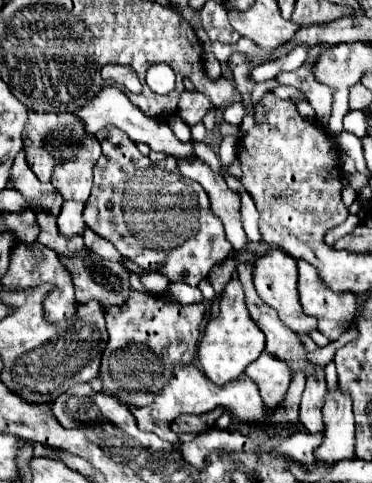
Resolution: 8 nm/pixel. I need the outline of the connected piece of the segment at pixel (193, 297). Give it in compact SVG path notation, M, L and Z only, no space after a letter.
M169 283L169 287L161 293L167 299L173 299L175 303L181 305L191 305L191 303L203 303L203 295L197 287L185 285L185 283Z

